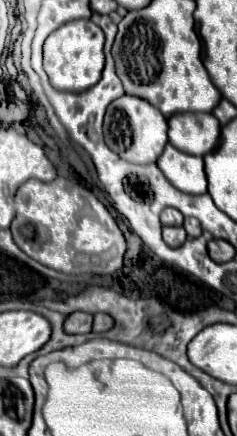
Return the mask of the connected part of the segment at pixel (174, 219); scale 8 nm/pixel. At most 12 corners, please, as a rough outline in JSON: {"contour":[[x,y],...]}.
{"contour":[[166,208],[160,220],[164,226],[182,226],[184,216]]}

